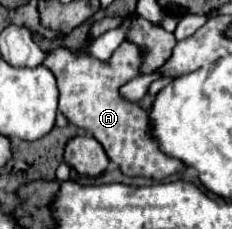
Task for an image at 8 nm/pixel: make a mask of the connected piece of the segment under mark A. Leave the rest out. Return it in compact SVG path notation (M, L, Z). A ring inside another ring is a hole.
M123 23L121 27L107 31L99 39L93 39L87 47L75 51L77 55L83 55L83 57L77 57L65 47L49 51L43 65L49 67L57 79L59 111L69 119L69 123L89 131L103 145L107 157L113 163L117 163L125 175L163 179L183 171L185 165L159 151L159 145L147 135L147 129L149 129L147 109L141 109L137 103L129 103L129 101L139 101L147 93L149 83L153 83L159 75L153 73L153 75L137 77L141 67L141 51L137 45L123 41L127 31L129 31L129 23ZM101 61L107 61L107 63L101 63ZM119 87L121 87L121 95L119 95Z

